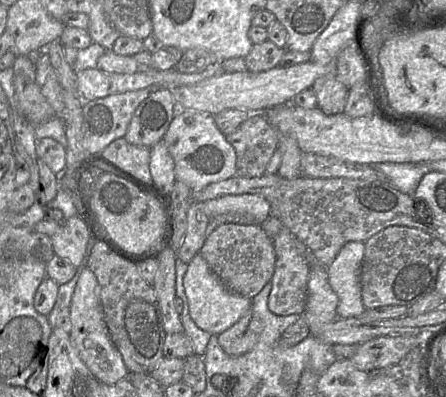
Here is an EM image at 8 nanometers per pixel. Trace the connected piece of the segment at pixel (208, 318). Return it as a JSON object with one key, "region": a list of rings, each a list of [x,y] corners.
{"region":[[[198,253],[188,264],[183,278],[183,286],[188,301],[189,315],[202,330],[219,335],[234,325],[251,308],[252,301],[225,287],[209,268],[203,256]]]}

